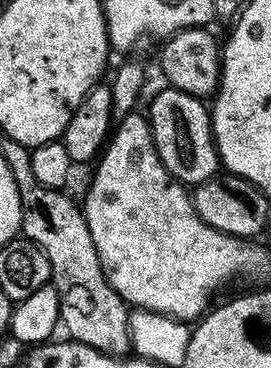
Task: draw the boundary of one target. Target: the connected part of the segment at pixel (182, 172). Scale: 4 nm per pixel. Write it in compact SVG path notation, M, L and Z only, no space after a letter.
M162 87L162 92L153 96L149 104L147 119L151 126L151 138L155 142L155 150L159 150L159 158L169 173L186 186L196 186L207 182L218 175L219 161L217 159L217 144L213 140L213 122L206 101L199 96L192 96L178 88Z

